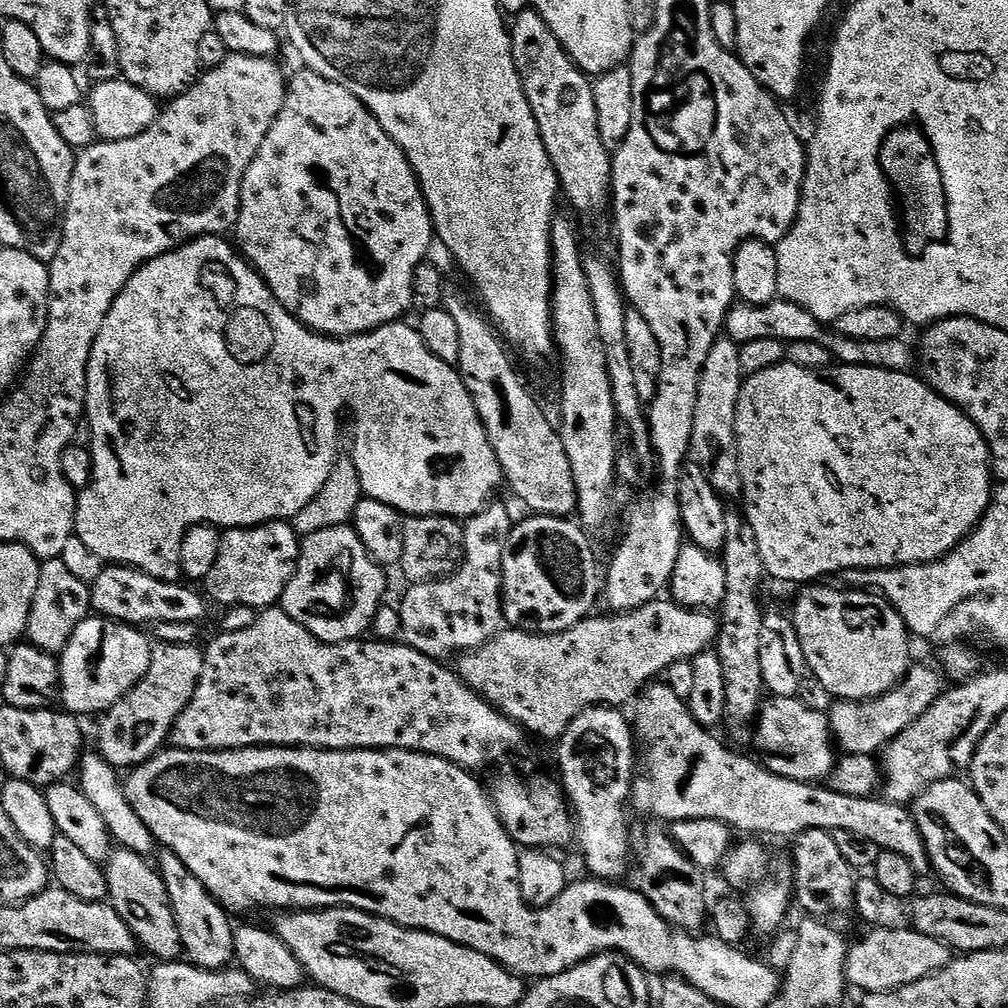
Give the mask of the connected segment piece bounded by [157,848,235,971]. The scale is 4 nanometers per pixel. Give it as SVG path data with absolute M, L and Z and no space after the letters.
M161 849L157 858L158 870L167 888L185 955L201 971L221 971L233 961L235 955L234 926L228 920L227 911L216 903L211 893L192 876L188 867L172 851Z

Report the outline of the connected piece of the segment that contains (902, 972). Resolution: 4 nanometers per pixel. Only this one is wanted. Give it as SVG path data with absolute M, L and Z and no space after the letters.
M884 928L873 929L866 938L849 947L845 960L847 981L862 989L862 992L889 992L902 985L924 980L948 967L954 959L951 948L937 938L924 935L916 929Z

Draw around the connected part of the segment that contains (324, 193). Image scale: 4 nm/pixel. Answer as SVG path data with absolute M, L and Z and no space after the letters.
M303 70L286 84L286 95L282 110L277 114L275 122L270 126L258 154L250 162L240 187L240 213L236 219L234 235L240 239L239 251L245 260L264 277L269 290L282 302L282 306L305 328L319 332L322 336L343 338L357 336L360 332L368 332L371 328L380 328L401 319L400 316L412 304L412 279L418 265L425 263L428 247L434 244L434 229L432 214L428 201L424 199L424 189L421 188L412 163L406 154L382 130L378 118L374 118L371 110L364 105L346 86L338 82L330 82L317 72Z

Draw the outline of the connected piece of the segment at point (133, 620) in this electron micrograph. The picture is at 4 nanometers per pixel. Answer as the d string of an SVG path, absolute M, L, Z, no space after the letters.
M108 564L101 568L104 569L97 574L96 581L90 584L92 608L99 615L133 626L203 621L205 597L199 591L191 592L183 588L180 582L159 580L142 570L129 568L127 564Z

